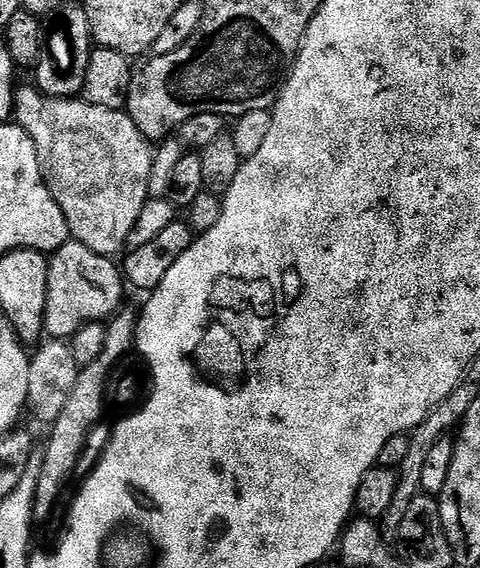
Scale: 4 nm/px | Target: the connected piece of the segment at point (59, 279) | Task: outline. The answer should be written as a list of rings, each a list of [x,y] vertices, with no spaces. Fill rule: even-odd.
[[[75,241],[63,243],[59,249],[51,252],[48,259],[48,288],[44,306],[44,335],[52,341],[68,341],[77,335],[87,323],[104,323],[121,310],[126,292],[126,280],[121,268],[112,264],[113,260],[106,255],[99,255],[86,245]]]

